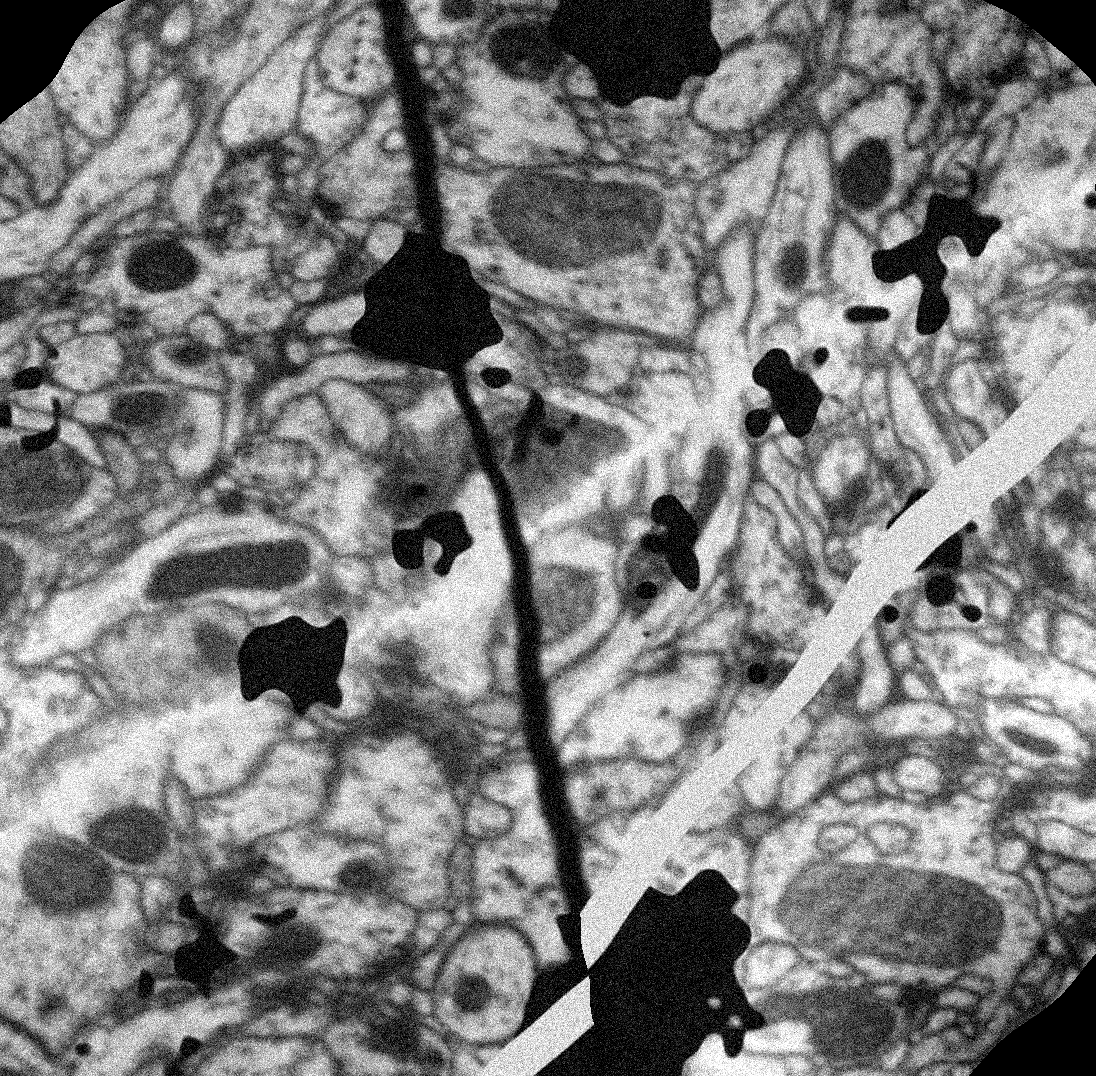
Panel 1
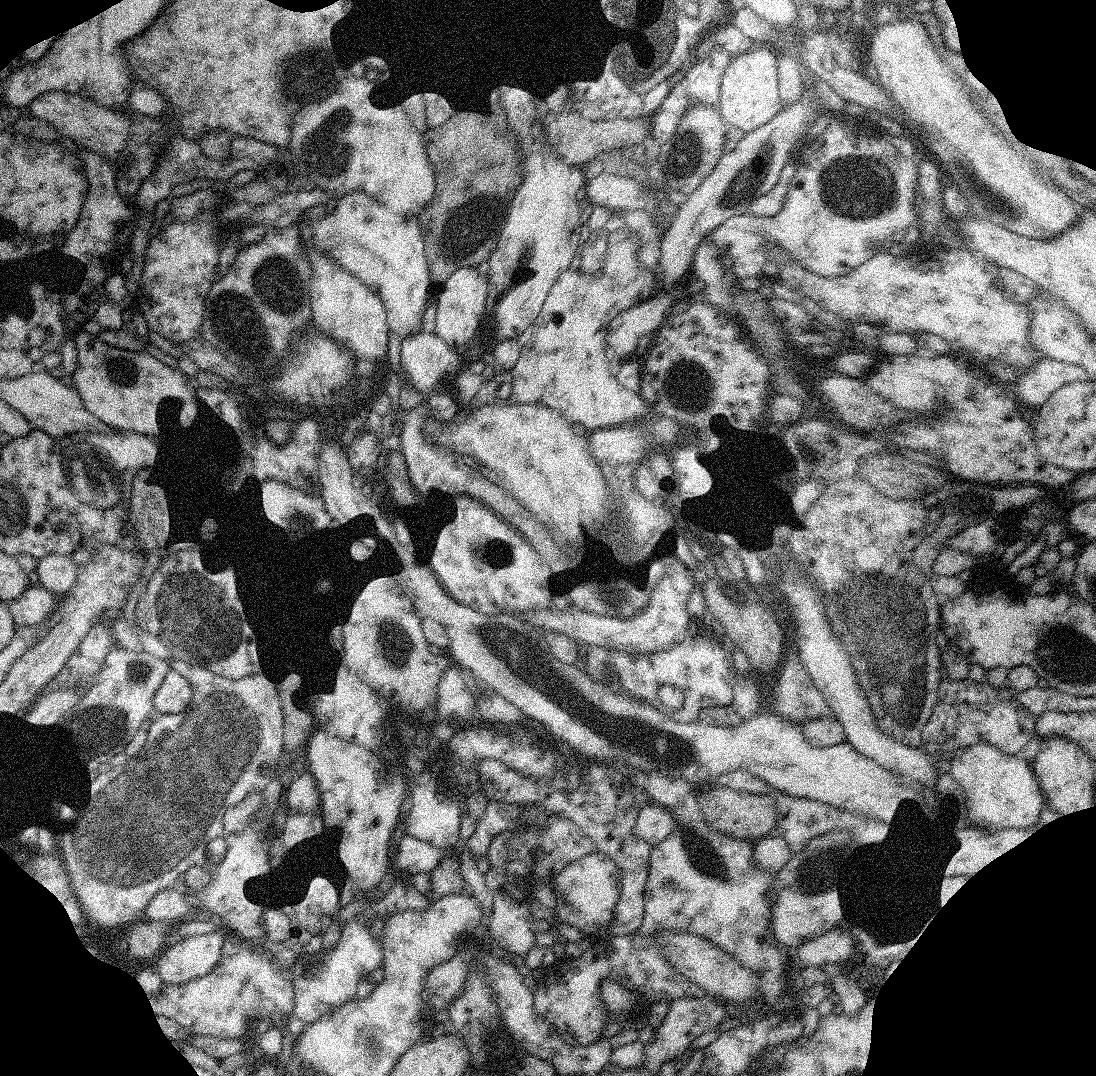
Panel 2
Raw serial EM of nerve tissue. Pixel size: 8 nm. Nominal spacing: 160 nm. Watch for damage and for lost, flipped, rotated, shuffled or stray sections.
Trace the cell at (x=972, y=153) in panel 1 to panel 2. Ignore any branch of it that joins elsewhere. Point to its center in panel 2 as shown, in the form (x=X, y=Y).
(x=853, y=998)

